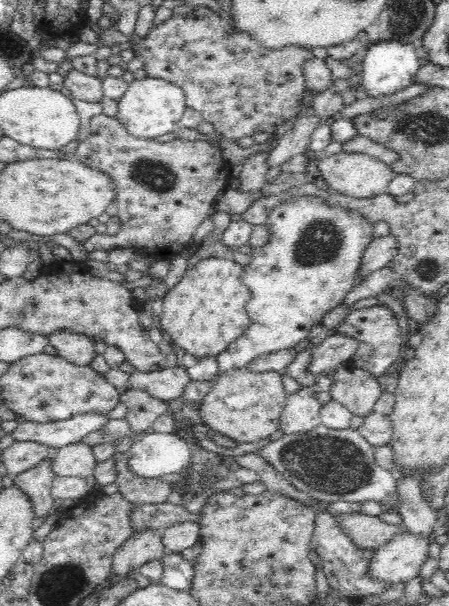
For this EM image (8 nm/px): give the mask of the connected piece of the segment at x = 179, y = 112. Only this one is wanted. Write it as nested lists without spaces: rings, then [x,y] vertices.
[[[147,76],[142,79],[134,78],[130,82],[127,91],[118,99],[116,118],[135,138],[154,140],[156,137],[178,130],[185,110],[186,97],[180,87],[164,79]]]

